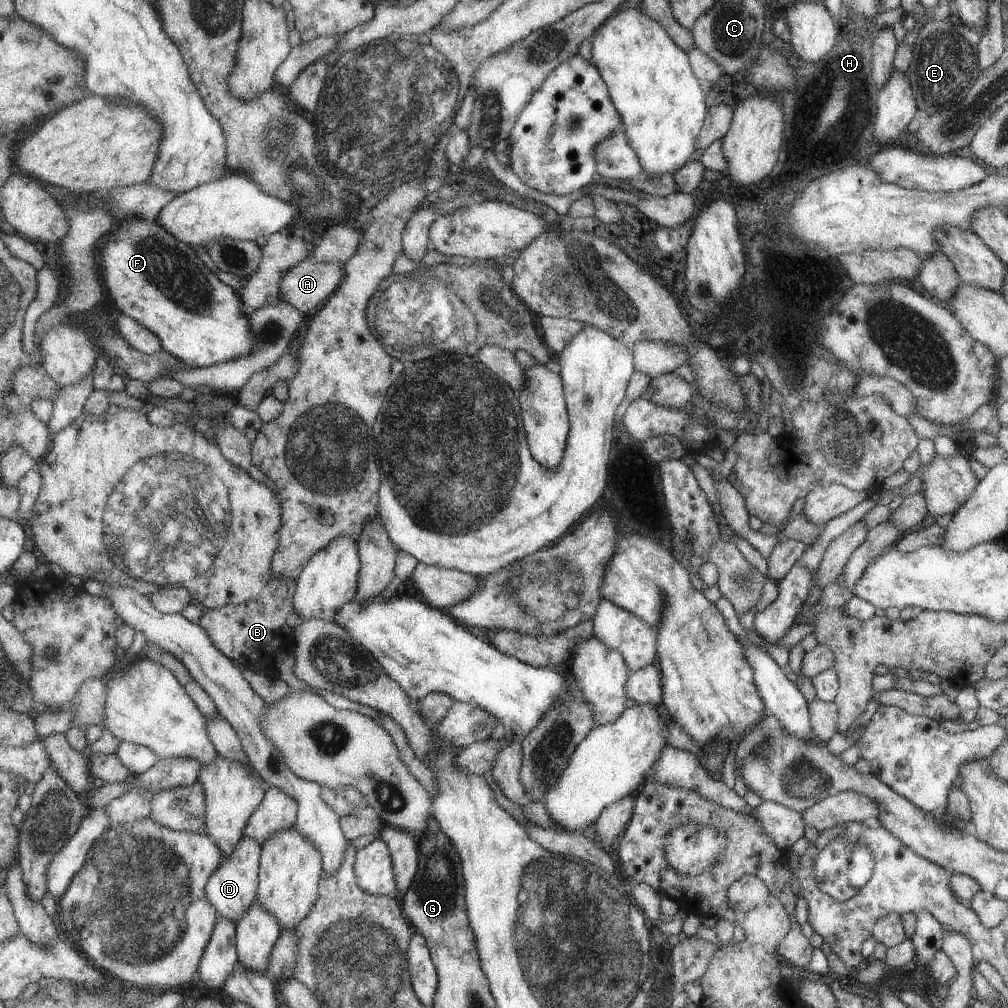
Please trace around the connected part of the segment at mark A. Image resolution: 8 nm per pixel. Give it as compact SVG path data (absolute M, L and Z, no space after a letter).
M301 261L282 278L282 297L310 317L314 308L331 298L343 282L344 275L344 264L337 261Z

